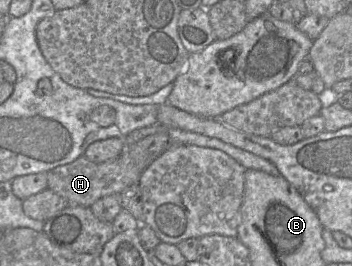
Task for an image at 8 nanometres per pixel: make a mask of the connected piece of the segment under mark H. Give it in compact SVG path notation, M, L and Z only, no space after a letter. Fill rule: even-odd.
M162 131L132 144L127 144L120 155L103 163L94 163L85 156L80 156L69 164L48 171L46 173L47 189L63 197L68 206L91 207L100 198L119 195L127 187L138 184L144 169L170 144L168 132Z

